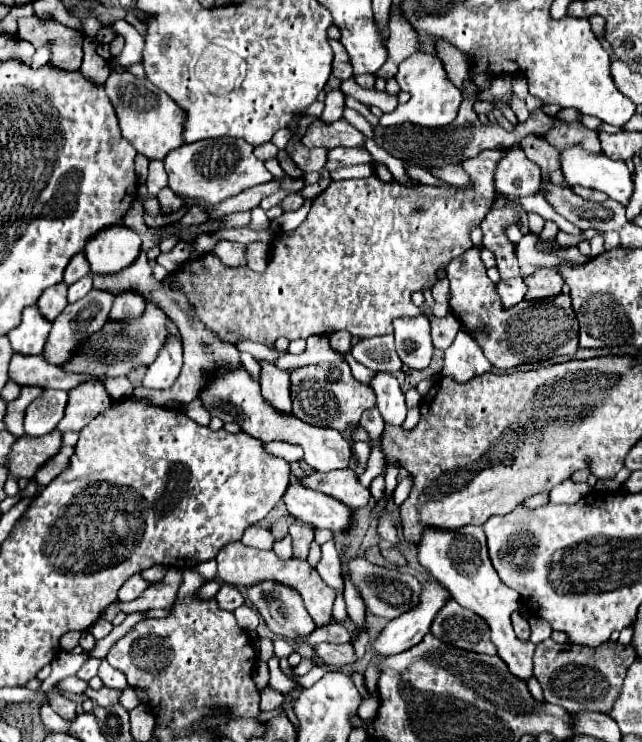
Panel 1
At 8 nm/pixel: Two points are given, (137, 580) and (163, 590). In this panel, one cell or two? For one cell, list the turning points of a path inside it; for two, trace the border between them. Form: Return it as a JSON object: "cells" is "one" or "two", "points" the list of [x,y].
{"cells":"two","points":[[118,601],[130,602],[138,599],[151,584]]}

